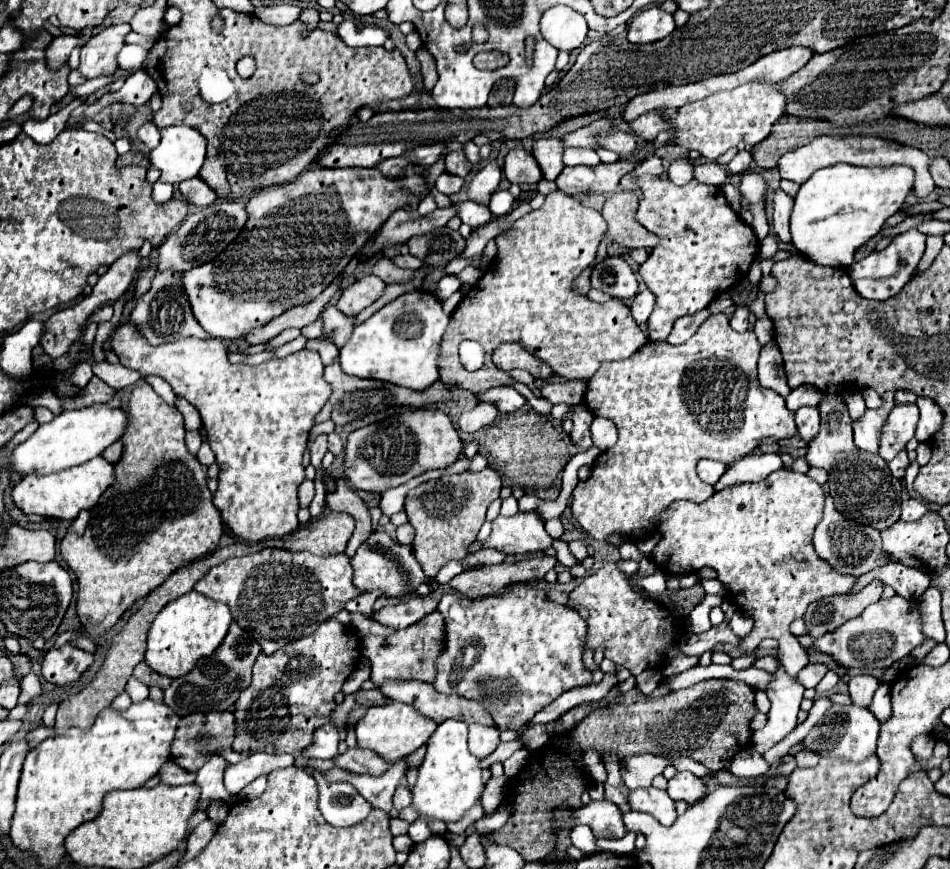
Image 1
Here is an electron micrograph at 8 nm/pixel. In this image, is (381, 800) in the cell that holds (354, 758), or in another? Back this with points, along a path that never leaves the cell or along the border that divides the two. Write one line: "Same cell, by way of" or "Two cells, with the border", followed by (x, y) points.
Two cells, with the border (338, 768), (358, 774), (379, 776), (386, 772), (388, 768), (391, 768), (393, 763)

